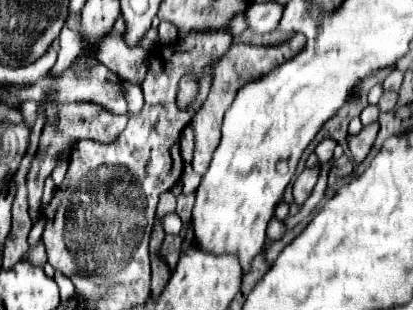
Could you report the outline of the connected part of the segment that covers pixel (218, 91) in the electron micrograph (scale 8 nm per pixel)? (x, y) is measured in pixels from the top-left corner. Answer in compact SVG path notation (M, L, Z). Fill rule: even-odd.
M294 35L288 41L274 45L274 47L256 47L256 45L246 45L246 43L234 43L216 63L212 63L212 67L206 67L206 73L212 75L212 85L210 85L210 93L206 97L206 101L202 103L202 107L194 113L190 127L194 129L194 159L192 159L192 167L196 173L204 175L204 171L208 169L208 163L212 161L212 153L220 143L220 127L222 127L222 117L228 111L228 107L232 105L238 89L250 81L250 79L258 79L262 75L264 69L272 69L278 67L282 63L286 63L288 59L292 59L304 45L304 35ZM252 69L262 69L258 75L252 77Z

